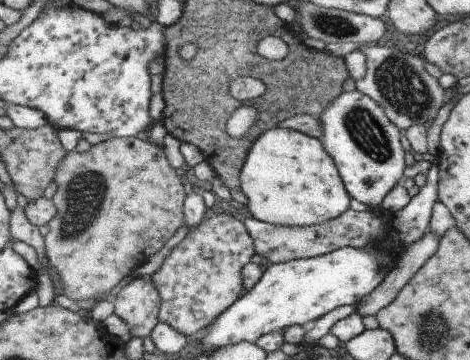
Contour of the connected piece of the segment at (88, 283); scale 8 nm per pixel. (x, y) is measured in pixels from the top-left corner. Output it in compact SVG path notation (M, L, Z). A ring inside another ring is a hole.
M111 137L92 145L89 151L72 150L55 175L57 191L52 197L57 215L51 220L44 240L48 260L60 272L60 288L70 299L90 300L114 290L132 270L162 250L184 224L186 188L172 168L166 152L156 144L136 137Z

